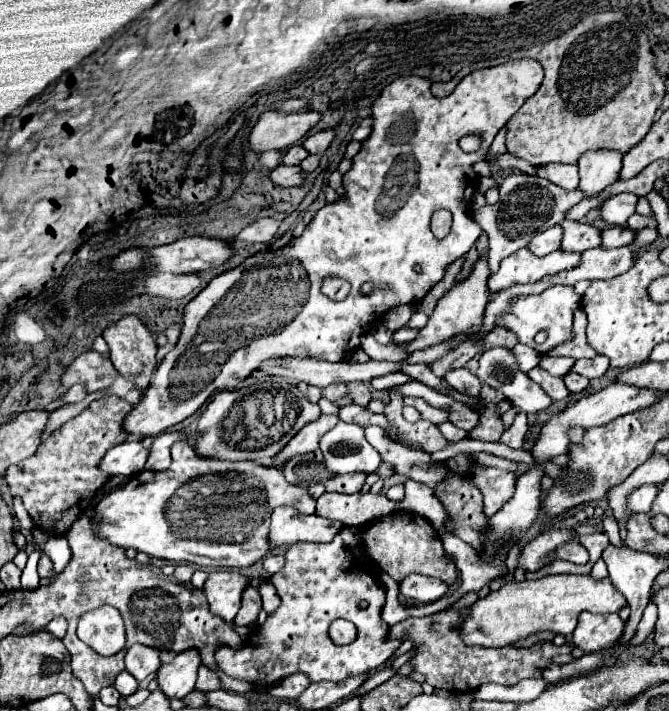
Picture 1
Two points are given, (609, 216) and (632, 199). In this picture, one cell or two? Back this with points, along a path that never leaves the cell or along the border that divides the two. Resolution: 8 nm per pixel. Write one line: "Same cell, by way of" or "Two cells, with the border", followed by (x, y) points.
Same cell, by way of (614, 202)

